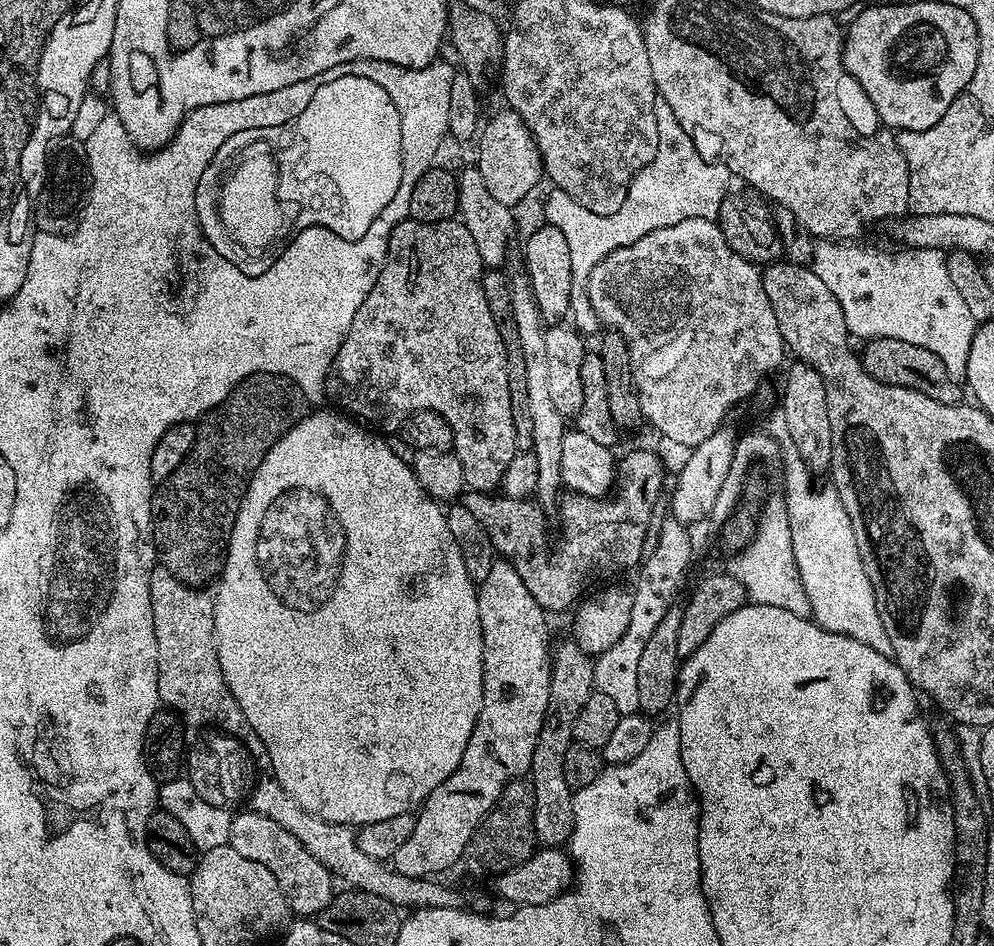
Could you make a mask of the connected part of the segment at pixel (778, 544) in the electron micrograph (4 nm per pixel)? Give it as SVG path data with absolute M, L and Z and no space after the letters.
M783 499L770 500L763 505L751 542L733 555L736 557L732 560L730 574L742 582L744 595L753 605L774 606L795 616L811 617L810 602L806 598L806 590L802 590L798 566L794 562L786 506Z

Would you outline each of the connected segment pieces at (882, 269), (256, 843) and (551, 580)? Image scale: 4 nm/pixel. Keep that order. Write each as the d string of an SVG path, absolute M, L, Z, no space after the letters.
M817 239L813 246L813 256L810 267L818 278L822 278L822 283L830 289L830 294L838 300L838 306L842 308L842 318L846 320L846 326L853 337L861 336L861 341L877 340L878 338L898 338L898 342L910 342L914 346L922 346L922 350L930 350L930 354L938 354L946 366L946 374L950 379L957 382L964 382L967 378L967 355L970 354L971 340L975 336L978 322L970 314L970 309L966 306L966 301L962 299L962 294L958 294L958 289L954 287L954 282L950 282L950 270L946 270L946 255L938 250L929 248L910 248L899 250L900 252L879 252L876 248L863 248L860 242L845 242L843 240L822 240Z
M245 810L232 816L230 822L228 844L242 858L250 858L250 862L259 862L261 866L266 866L274 878L278 878L278 886L282 886L282 894L286 898L289 909L297 917L314 918L332 901L334 887L332 888L333 873L329 865L324 861L314 858L290 830L278 826L270 818L251 810Z
M636 448L633 452L628 452L618 464L618 492L620 488L620 497L617 500L613 498L601 498L598 496L582 496L579 494L568 494L559 501L558 513L560 512L560 524L564 527L564 537L560 540L560 549L556 552L556 560L552 557L552 552L548 549L548 524L544 521L546 516L545 509L541 508L539 503L535 499L529 498L529 500L519 500L516 496L500 496L501 494L492 495L487 492L474 492L471 490L465 491L462 496L462 503L466 510L470 510L470 514L474 514L474 518L478 518L478 522L488 532L488 536L492 540L493 549L503 559L508 561L510 566L514 566L514 570L518 570L518 578L522 578L522 582L526 586L526 590L530 590L531 596L534 598L534 602L538 602L538 606L542 606L545 613L553 614L552 612L560 612L563 608L568 608L577 603L589 591L588 584L592 584L595 580L602 580L600 582L608 582L616 576L619 572L624 572L627 568L635 569L637 565L641 563L642 557L645 555L646 547L644 548L644 539L648 536L648 527L652 524L652 511L656 508L656 503L660 500L660 491L664 488L664 464L655 456L652 452L647 452L644 448Z

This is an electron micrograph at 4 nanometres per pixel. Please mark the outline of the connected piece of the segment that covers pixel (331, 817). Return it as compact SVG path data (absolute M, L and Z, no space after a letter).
M324 410L313 411L303 420L299 420L281 440L278 440L276 445L268 451L266 458L262 458L258 470L252 475L251 482L248 483L248 489L236 515L234 530L230 534L228 551L224 558L224 570L218 577L220 589L215 589L214 592L216 601L214 634L216 635L216 653L218 654L218 666L222 670L222 678L230 690L230 694L234 694L246 722L250 722L250 726L255 730L256 739L262 745L263 755L265 757L268 755L268 760L272 763L271 775L275 776L276 781L283 786L289 798L299 808L306 809L311 816L317 816L326 824L359 826L370 822L382 822L382 818L394 818L394 814L406 814L419 809L426 797L438 786L442 786L442 782L446 782L446 778L450 778L450 774L454 774L454 770L458 770L458 766L462 762L462 754L466 754L466 742L470 742L470 734L474 734L474 726L478 722L478 714L484 697L484 639L482 638L482 622L478 614L478 598L476 597L478 588L470 578L470 574L466 574L466 562L462 562L458 542L454 542L454 534L450 534L445 509L426 494L426 490L420 485L416 475L412 473L411 463L407 459L403 460L382 437L375 436L375 434L380 434L369 430L363 423L349 418L339 411L336 411L337 413L320 411Z

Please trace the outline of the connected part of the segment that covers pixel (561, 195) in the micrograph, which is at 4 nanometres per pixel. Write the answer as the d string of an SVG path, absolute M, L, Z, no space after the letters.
M662 102L656 106L658 122L658 154L654 154L654 162L643 168L632 179L626 194L626 202L614 210L614 214L599 216L588 212L570 194L561 188L553 187L552 193L544 200L543 219L550 226L562 230L566 243L570 245L570 270L572 271L572 293L570 294L571 327L581 334L589 334L601 327L601 322L594 314L594 308L588 301L588 289L585 281L590 270L602 262L614 250L630 246L638 242L650 230L662 230L666 226L674 226L674 222L686 222L686 218L716 218L720 215L720 201L730 191L730 173L727 168L716 162L704 160L698 154L690 134L682 130L678 118L674 118L674 110Z

